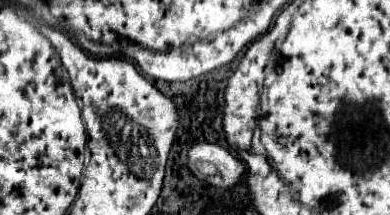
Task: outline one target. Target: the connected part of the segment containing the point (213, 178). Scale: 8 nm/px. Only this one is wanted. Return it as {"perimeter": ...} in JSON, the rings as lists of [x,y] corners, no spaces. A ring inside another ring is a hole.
{"perimeter":[[[206,141],[190,147],[188,169],[198,179],[226,189],[234,187],[244,175],[244,165],[232,157],[228,149]]]}

